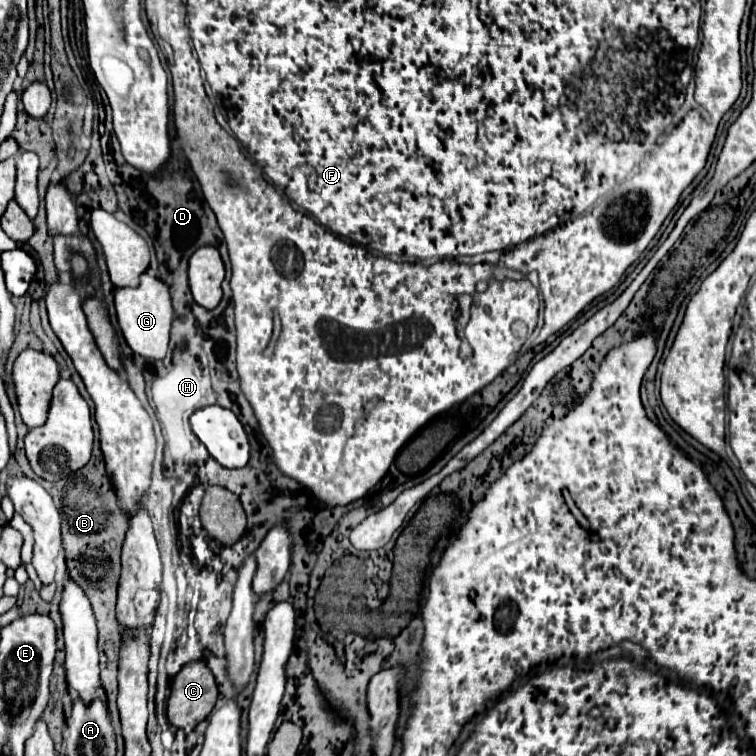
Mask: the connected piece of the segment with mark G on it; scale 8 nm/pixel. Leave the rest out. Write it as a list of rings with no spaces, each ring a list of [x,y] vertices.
[[[142,274],[136,288],[118,288],[114,292],[114,306],[122,336],[126,338],[128,346],[144,358],[164,358],[168,352],[168,334],[174,318],[170,288],[160,278]]]

